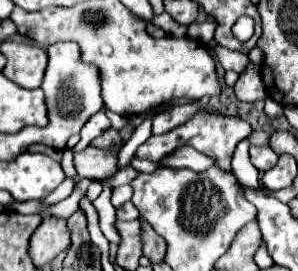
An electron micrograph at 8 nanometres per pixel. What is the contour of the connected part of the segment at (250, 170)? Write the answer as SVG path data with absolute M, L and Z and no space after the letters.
M242 139L238 145L236 145L236 151L234 151L234 157L232 157L232 171L236 175L236 179L250 187L250 189L256 189L260 187L258 183L258 171L256 167L248 161L248 147L250 147L250 139Z

